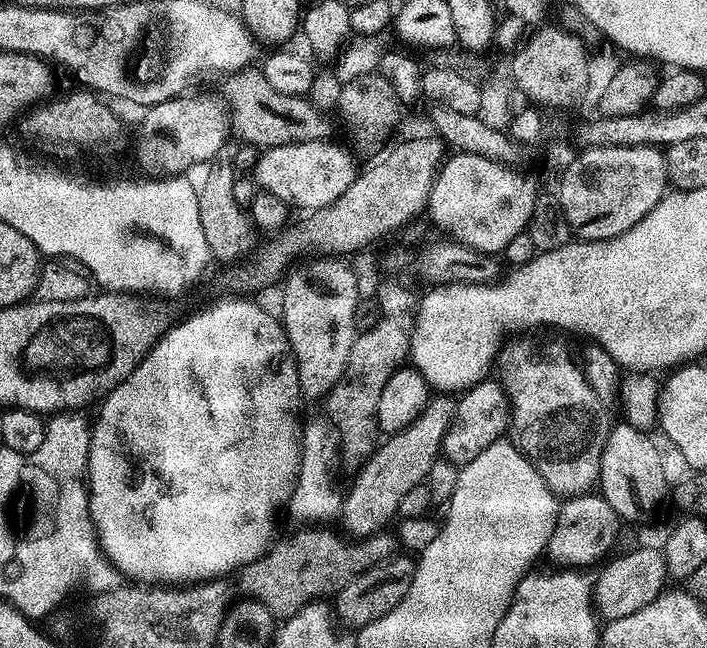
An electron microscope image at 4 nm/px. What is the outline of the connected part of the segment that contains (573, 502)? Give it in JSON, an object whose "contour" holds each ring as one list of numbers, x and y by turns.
{"contour":[[599,494,569,496,558,510,554,534,550,534,548,539,547,559,552,559,556,563,553,565,564,570,588,570,591,564,599,565,613,551,611,548,616,544,616,535,619,534,620,527,622,527,620,516,614,514,614,506,610,506,610,502,606,502,604,496]]}

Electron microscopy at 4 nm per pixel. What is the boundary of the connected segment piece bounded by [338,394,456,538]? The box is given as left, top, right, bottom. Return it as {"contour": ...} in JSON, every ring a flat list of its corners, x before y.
{"contour":[[436,394,429,399,422,414,418,414,418,418,406,426,406,430,393,432,377,443,375,450,355,473,356,481,340,505,338,520,339,523,344,523,349,537,372,536,375,532,385,531,393,523,403,495,414,486,427,481,430,466,434,466,441,455,444,435,455,417,456,400,448,394]]}

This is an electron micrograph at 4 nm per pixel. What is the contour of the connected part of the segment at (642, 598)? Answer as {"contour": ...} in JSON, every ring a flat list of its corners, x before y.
{"contour":[[659,547,636,548,633,552,624,552,621,556,615,556,613,555,599,569,600,573,595,573,592,586,592,602,599,619,604,622,626,618,626,614,642,610,642,606,652,604,654,598,658,598,666,588,664,553]]}

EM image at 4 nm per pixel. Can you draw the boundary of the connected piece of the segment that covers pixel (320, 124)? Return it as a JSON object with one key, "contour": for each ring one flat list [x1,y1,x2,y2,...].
{"contour":[[252,66,241,68,225,79,228,81,224,84,222,100,228,111,231,131,234,133,235,139,237,136,237,141,254,144,257,148,263,150,274,146,282,146,283,144,327,140,333,135,331,133,331,122,311,104,311,99,295,96,294,94,281,94,279,90,274,90,274,86,270,86,270,82,266,82,263,71,256,69,255,72,254,69,255,67]]}

